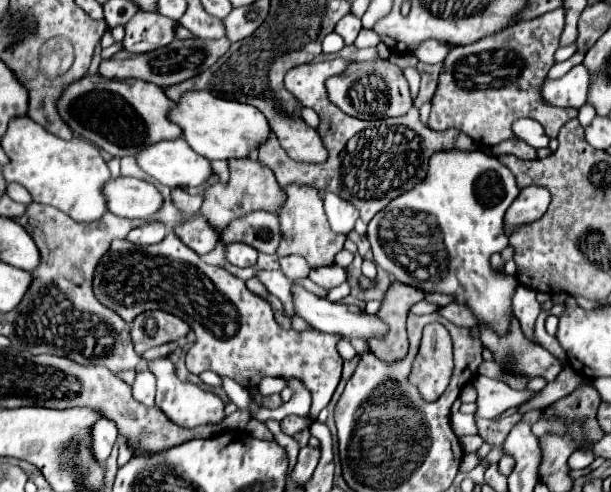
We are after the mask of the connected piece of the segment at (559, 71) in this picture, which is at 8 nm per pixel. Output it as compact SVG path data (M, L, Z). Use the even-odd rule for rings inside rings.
M575 53L571 59L553 65L551 71L549 71L549 75L547 75L547 79L559 79L559 77L563 77L571 67L575 67L575 65L581 63L581 61L583 61L583 55L581 55L581 53Z

